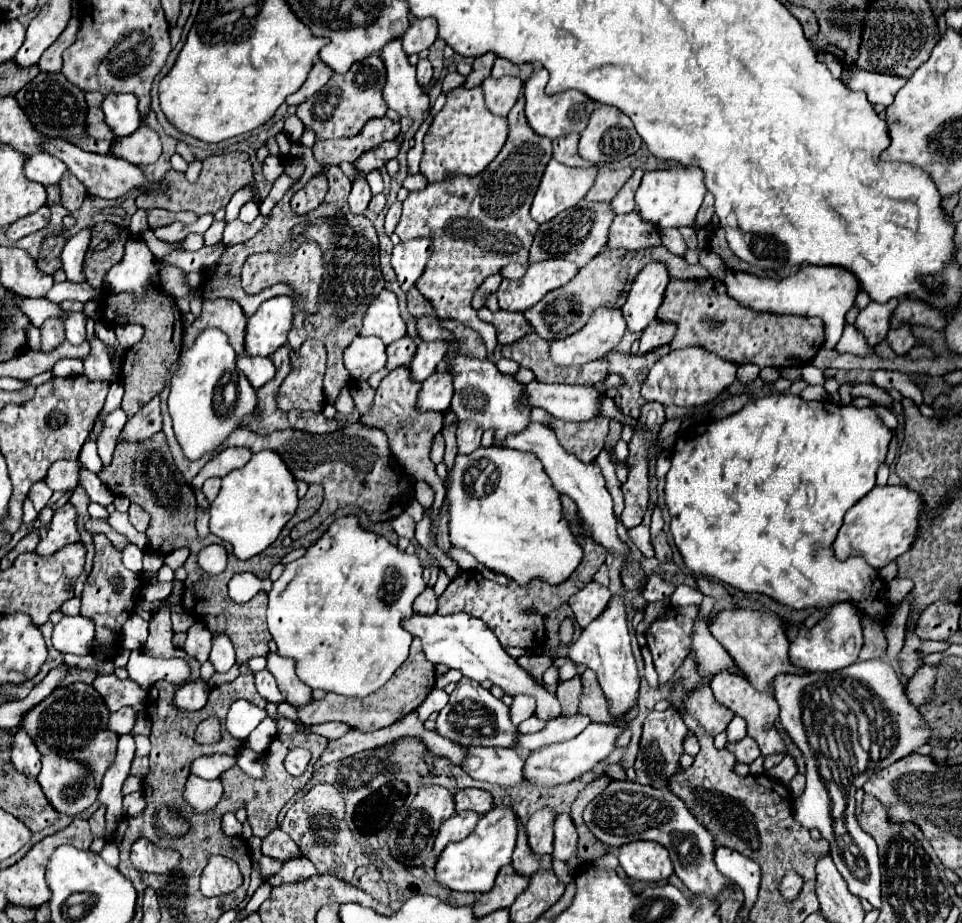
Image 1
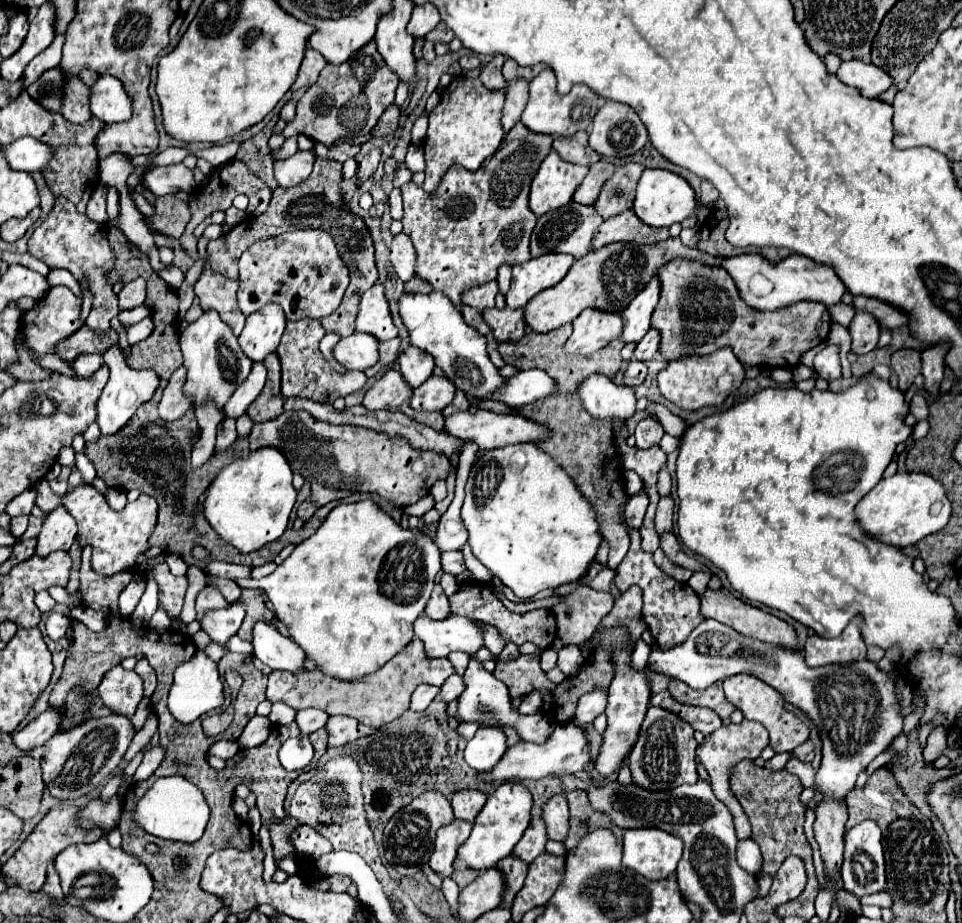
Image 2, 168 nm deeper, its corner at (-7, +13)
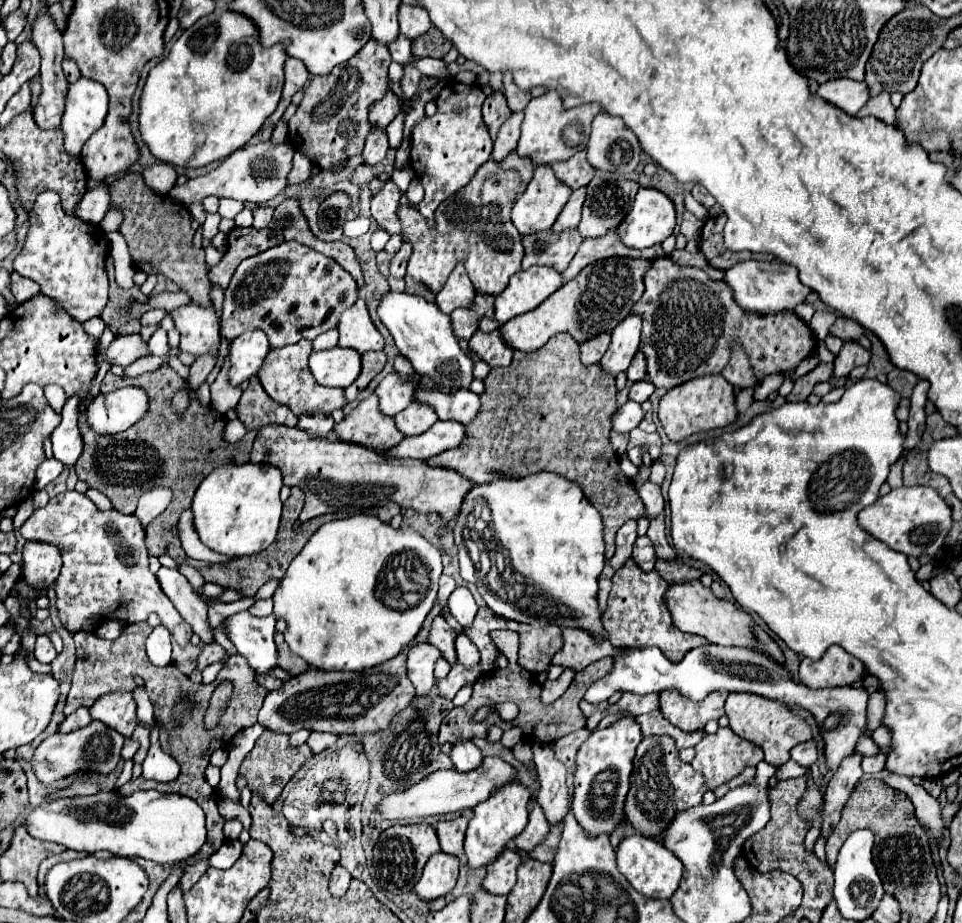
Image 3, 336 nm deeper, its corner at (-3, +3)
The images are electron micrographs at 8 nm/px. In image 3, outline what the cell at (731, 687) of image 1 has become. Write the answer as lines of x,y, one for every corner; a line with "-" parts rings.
730,693
726,699
726,715
730,719
730,729
742,739
758,745
764,751
764,761
780,767
790,759
790,749
798,743
810,741
810,725
796,713
792,713
784,703
764,699
752,693

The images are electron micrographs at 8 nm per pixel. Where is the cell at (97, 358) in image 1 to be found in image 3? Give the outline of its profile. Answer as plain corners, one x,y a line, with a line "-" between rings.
54,191
40,193
30,209
30,227
22,251
14,259
14,271
40,285
40,293
56,301
56,309
64,309
72,319
92,319
102,313
108,303
108,275
104,257
108,241
100,225
84,223
68,215

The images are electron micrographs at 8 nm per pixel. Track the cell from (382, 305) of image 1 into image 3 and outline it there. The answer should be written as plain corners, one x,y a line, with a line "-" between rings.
358,299
352,307
348,307
340,315
336,329
340,333
340,341
338,341
340,347
348,347
358,353
380,351
384,347
384,337
370,321
364,299

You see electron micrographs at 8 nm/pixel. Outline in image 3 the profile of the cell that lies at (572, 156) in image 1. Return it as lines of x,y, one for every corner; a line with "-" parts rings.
576,153
576,157
568,159
568,161
562,161
562,163
556,163
552,165
556,177
568,185
572,191
574,189
580,189
584,185
590,183
590,179
594,177
594,169
592,165
586,161
586,153

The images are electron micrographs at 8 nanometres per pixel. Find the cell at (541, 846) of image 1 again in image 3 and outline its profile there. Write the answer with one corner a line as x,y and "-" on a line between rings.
502,851
496,861
486,867
486,877
482,881
482,889
490,895
508,895
512,885
516,883
516,869
522,857
516,851

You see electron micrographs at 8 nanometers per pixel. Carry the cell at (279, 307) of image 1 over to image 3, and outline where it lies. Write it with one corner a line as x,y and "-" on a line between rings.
256,331
242,333
232,341
230,345
230,371
228,371
228,383
230,385
240,385
242,381
254,377
268,353
268,337

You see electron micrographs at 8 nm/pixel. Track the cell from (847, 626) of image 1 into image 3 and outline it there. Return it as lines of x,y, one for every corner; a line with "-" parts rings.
838,645
828,647
818,661
808,663
808,659
802,659
800,663
800,683
810,689
852,685
862,677
864,665
860,665
860,661
856,661
852,655
844,653

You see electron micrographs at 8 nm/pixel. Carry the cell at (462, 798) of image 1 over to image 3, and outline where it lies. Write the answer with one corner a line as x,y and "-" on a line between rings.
458,817
454,821
442,821
436,825
436,835
440,841
440,849
448,855
462,857
464,855
464,833
468,819

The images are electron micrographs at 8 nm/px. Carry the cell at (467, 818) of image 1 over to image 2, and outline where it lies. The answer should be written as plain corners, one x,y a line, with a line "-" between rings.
454,819
446,827
440,827
436,841
434,841
434,853
430,857
430,867
438,875
442,875
442,877
452,875
452,871
454,871
452,863
456,859
456,851
468,839
470,831
472,831
472,823
462,821
462,819

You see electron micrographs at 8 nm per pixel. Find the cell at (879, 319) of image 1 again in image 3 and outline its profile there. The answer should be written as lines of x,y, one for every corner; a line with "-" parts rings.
846,341
840,349
840,353
836,355
836,361
834,361
834,377
840,379
840,377
848,377
848,373
858,367
858,365
868,365
870,361
870,353
860,347
858,343
854,341

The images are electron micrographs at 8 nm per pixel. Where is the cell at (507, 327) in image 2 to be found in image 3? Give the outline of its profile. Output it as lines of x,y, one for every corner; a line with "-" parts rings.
498,329
492,333
476,331
468,347
490,367
506,367
512,361
512,349
502,341

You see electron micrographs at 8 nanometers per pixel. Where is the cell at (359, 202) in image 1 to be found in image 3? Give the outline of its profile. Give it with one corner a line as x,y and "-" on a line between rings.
372,125
372,131
366,137
366,145
364,145
364,153
362,153
362,157
366,159
366,165
376,165
378,161
382,161
386,151
388,151
386,131
380,129
378,125

